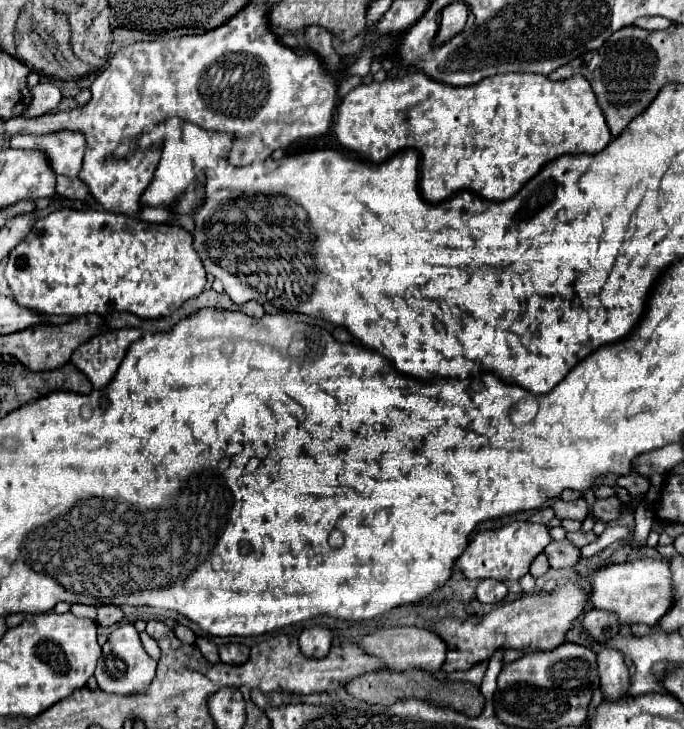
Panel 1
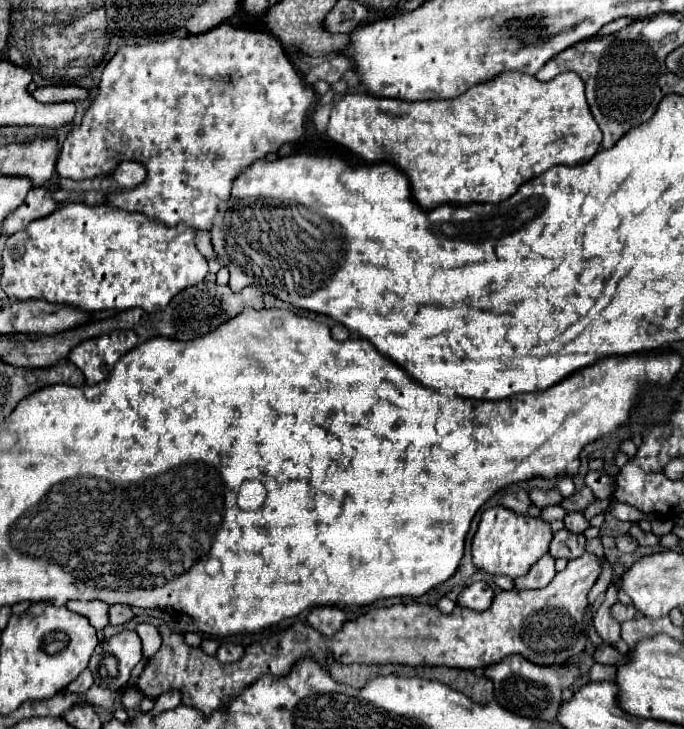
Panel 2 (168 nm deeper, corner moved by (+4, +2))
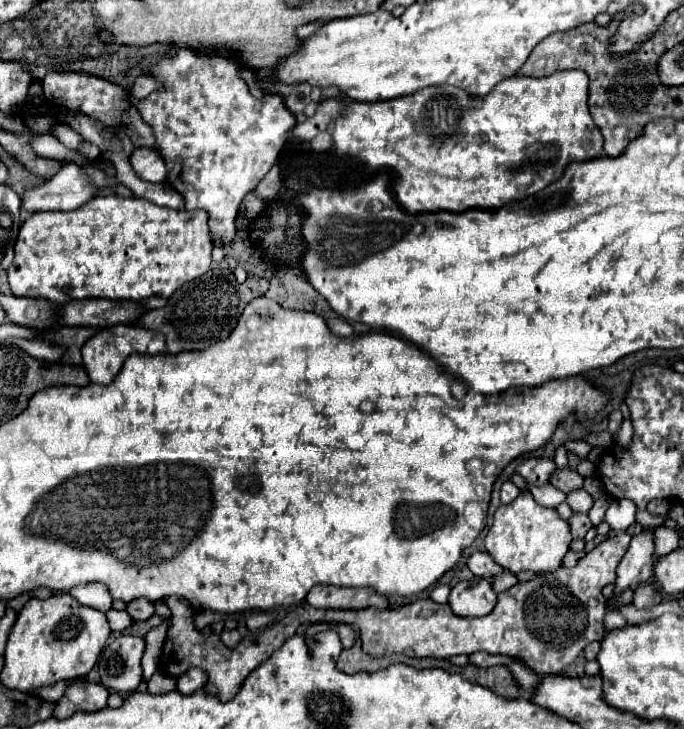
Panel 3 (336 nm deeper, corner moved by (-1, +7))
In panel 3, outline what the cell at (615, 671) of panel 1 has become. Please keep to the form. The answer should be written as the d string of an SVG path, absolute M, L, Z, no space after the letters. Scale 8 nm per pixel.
M642 531L632 537L630 549L618 565L616 579L616 595L628 587L636 587L640 583L648 583L652 577L652 565L656 561L656 549L652 541L652 531Z

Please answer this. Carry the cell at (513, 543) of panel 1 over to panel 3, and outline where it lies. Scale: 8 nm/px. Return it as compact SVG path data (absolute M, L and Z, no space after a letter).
M520 493L510 505L500 505L486 535L486 551L498 565L512 573L546 573L550 569L558 569L564 555L570 551L570 543L570 525L556 513L556 509L538 505L532 493Z

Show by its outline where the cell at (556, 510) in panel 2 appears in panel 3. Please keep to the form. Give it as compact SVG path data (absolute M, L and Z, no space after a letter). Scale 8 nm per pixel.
M550 483L540 485L540 487L538 485L528 485L528 491L534 497L538 497L538 503L540 505L546 505L546 507L556 507L558 503L562 503L566 499L566 495L560 493L560 491L556 491Z

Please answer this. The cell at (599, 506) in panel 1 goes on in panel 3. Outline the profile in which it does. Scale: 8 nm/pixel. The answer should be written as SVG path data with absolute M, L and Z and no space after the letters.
M570 467L566 469L556 469L556 473L552 473L550 477L550 485L554 485L556 489L564 491L564 493L570 493L570 491L576 491L576 489L582 489L582 475L578 475L576 471L572 471Z

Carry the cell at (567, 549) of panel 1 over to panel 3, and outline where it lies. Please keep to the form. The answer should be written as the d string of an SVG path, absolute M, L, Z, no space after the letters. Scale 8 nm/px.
M574 513L572 517L570 517L570 527L572 527L572 537L574 539L582 539L586 533L588 533L588 529L592 527L592 521L590 521L590 517L588 517L588 513Z

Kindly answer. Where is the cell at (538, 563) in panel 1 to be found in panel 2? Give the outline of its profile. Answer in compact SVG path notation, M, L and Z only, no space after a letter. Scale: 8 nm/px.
M545 554L543 558L539 558L531 570L523 576L523 578L515 578L515 588L517 590L527 590L527 588L545 588L553 576L555 576L555 560Z

